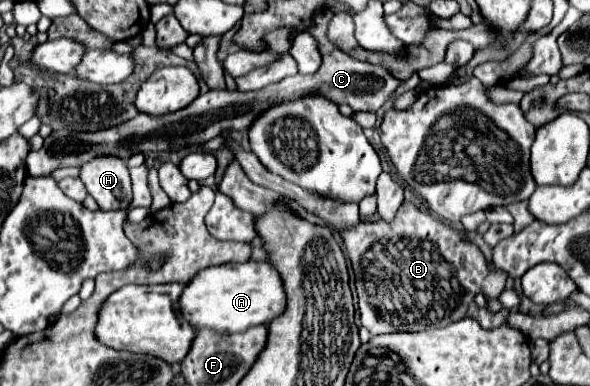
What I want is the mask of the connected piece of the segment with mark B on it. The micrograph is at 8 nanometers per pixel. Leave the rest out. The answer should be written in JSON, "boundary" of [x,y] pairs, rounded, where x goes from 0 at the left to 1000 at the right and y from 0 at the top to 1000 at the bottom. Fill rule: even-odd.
{"boundary":[[[686,521],[666,573],[649,573],[646,562],[632,573],[612,573],[598,593],[581,598],[578,614],[592,645],[592,671],[602,707],[612,842],[622,847],[629,868],[673,858],[720,858],[727,847],[754,847],[785,821],[808,826],[822,852],[839,852],[859,837],[859,801],[832,811],[825,801],[808,795],[808,785],[802,780],[805,759],[822,759],[825,769],[842,775],[856,749],[859,707],[846,697],[829,697],[822,661],[805,630],[788,624],[778,598],[758,588],[737,557],[707,541],[700,526]]]}

